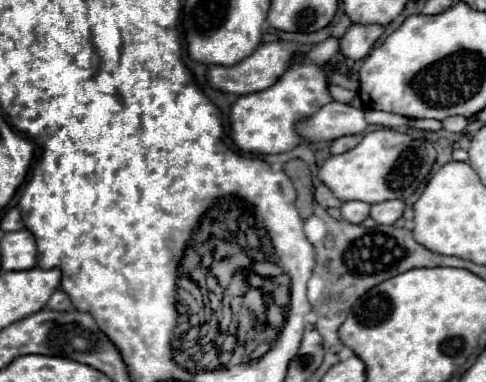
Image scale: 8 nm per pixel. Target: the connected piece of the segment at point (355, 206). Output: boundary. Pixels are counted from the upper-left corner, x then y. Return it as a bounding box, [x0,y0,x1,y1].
[341,202,369,224]

